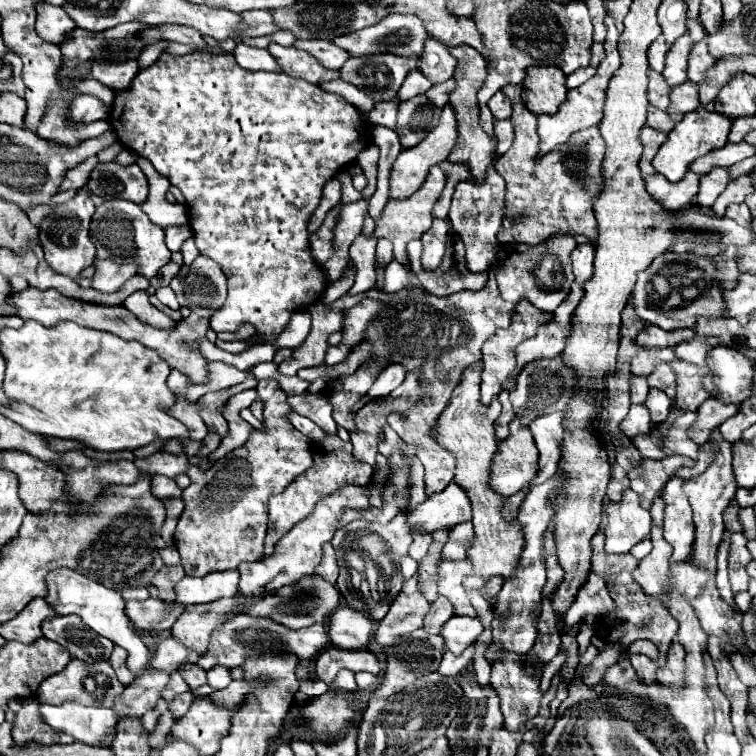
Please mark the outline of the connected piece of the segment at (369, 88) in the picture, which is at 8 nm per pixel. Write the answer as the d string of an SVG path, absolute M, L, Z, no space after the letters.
M394 54L348 58L348 62L340 68L340 78L360 90L366 90L374 102L386 102L396 98L406 76L418 68L418 60L418 56Z

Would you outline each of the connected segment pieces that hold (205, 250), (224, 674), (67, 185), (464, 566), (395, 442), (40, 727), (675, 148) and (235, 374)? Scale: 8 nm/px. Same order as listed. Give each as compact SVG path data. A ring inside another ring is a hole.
M164 52L154 66L144 68L144 70L138 72L138 76L134 78L130 90L122 90L122 92L116 90L116 98L114 98L114 104L110 108L108 122L110 122L112 130L116 132L118 140L122 142L122 146L136 152L138 156L148 158L152 162L152 166L162 176L166 176L170 180L172 186L180 188L182 196L186 198L188 224L194 232L194 240L196 240L196 246L198 246L200 254L204 254L204 256L212 258L214 262L218 262L220 268L226 274L226 278L228 278L228 300L220 310L216 310L212 314L212 318L210 318L210 328L212 330L216 330L216 332L236 332L242 322L250 322L258 330L254 340L262 338L262 342L274 342L276 336L288 324L292 312L308 308L312 302L318 302L322 298L324 288L328 284L328 278L326 278L324 270L320 270L320 266L312 260L310 246L308 246L306 222L312 216L312 212L316 210L316 206L320 204L324 184L330 178L334 178L340 168L354 162L366 146L370 146L372 134L370 134L370 128L366 130L366 122L362 120L362 114L360 114L358 108L354 108L342 96L324 92L320 86L304 82L302 78L292 78L292 76L286 76L282 72L244 70L236 64L234 54L218 54L216 56L216 54L206 54L206 52L192 52L192 54L186 54L186 56L170 56L170 54Z
M214 666L214 668L210 668L210 670L206 672L206 678L208 678L208 686L214 688L214 690L220 690L220 688L224 688L224 686L228 686L228 684L232 682L230 672L228 672L228 668L224 668L224 666Z
M88 158L88 160L84 160L84 164L80 164L80 166L74 166L72 170L68 170L66 172L66 176L64 176L64 180L62 180L62 190L70 190L70 188L82 188L84 184L86 184L86 180L88 180L88 174L90 174L90 170L96 166L96 158Z
M440 560L438 564L438 594L448 598L456 616L476 616L468 596L464 594L462 580L472 574L472 564L466 560Z
M384 426L384 443L380 443L377 447L378 453L388 457L391 454L391 451L397 448L406 448L404 446L404 440L396 434L390 426Z
M28 700L22 704L22 708L16 712L16 718L12 722L12 740L16 746L26 746L36 740L44 740L44 744L66 744L74 742L74 738L54 732L48 728L38 712L38 702Z
M698 108L690 114L684 114L684 118L668 134L668 140L656 152L656 156L652 160L652 166L662 176L666 176L670 182L678 182L688 172L688 162L708 154L710 150L722 148L728 142L730 128L732 128L730 118L724 118L724 114L718 114L718 112L708 112L706 108Z
M210 362L208 364L208 382L212 382L214 390L224 390L234 384L240 384L246 378L242 370L236 370L230 364L224 362Z

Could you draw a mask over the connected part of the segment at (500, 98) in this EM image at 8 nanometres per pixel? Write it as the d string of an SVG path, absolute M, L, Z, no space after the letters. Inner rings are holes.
M498 92L496 96L492 96L492 98L490 98L488 108L492 110L492 116L494 116L496 120L506 120L506 118L510 118L510 114L512 114L510 100L508 100L502 92Z

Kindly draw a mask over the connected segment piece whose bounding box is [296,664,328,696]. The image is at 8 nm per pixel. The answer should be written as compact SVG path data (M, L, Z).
M304 664L298 666L298 678L300 678L300 692L308 694L308 696L320 696L328 690L328 686L324 682L318 682L318 680L310 680L310 674L308 674L308 668Z

